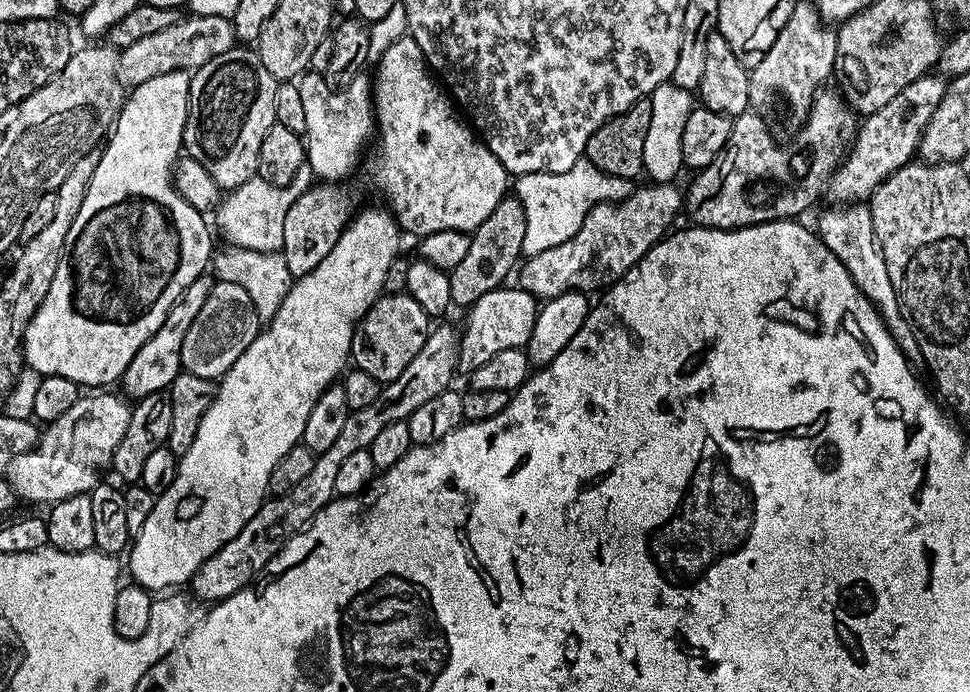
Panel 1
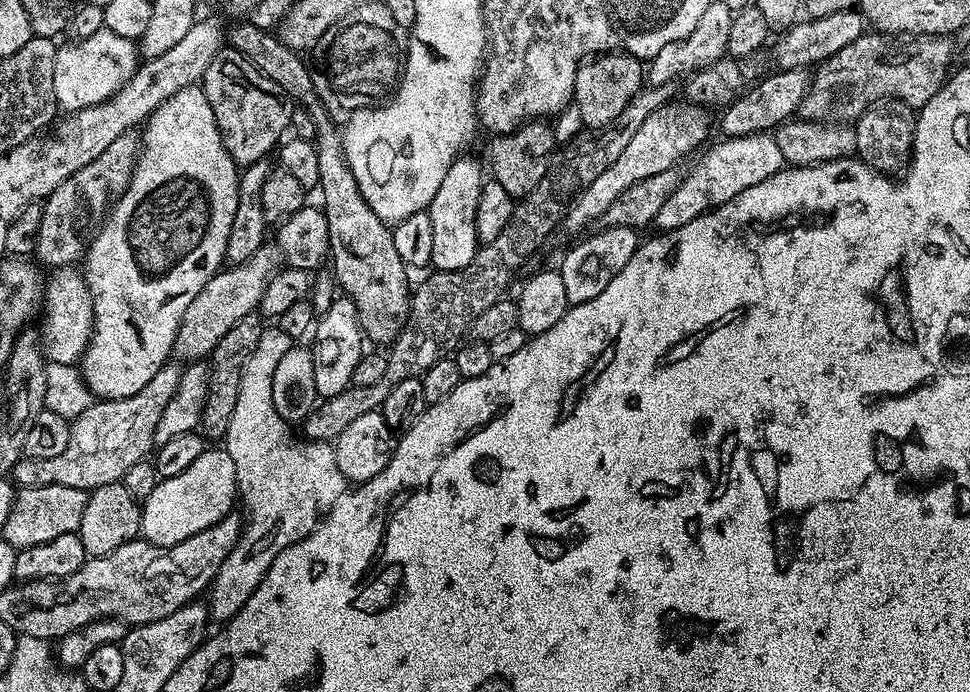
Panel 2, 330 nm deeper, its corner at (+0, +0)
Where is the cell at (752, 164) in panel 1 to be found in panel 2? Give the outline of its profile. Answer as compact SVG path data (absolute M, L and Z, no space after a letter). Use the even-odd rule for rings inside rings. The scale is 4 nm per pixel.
M884 34L862 35L815 69L816 76L814 72L808 93L800 103L799 115L805 120L851 125L867 108L885 100L900 100L918 110L949 79L953 67L952 42L947 36L899 40Z

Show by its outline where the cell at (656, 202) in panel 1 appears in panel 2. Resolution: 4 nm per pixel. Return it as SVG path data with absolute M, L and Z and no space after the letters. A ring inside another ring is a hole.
M755 132L749 136L730 136L721 139L721 144L716 144L686 175L681 179L678 190L666 198L666 203L662 210L658 210L654 224L657 229L669 232L678 226L686 226L686 222L694 222L704 212L711 212L712 209L738 198L742 190L750 190L750 186L758 186L758 182L766 182L774 174L778 174L785 168L785 162L782 158L782 150L778 150L778 142L775 135L767 132Z

